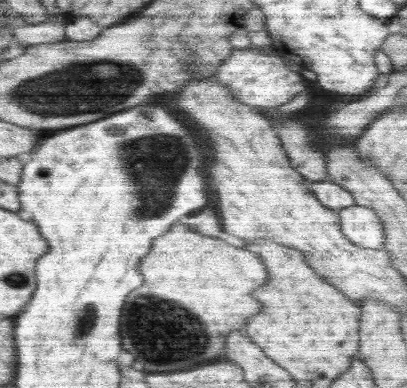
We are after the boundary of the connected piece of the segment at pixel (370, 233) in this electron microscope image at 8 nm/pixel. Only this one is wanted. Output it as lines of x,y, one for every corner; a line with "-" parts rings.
350,206
337,210
341,216
341,232
357,246
381,250
385,244
385,232
381,220
373,210
363,206

